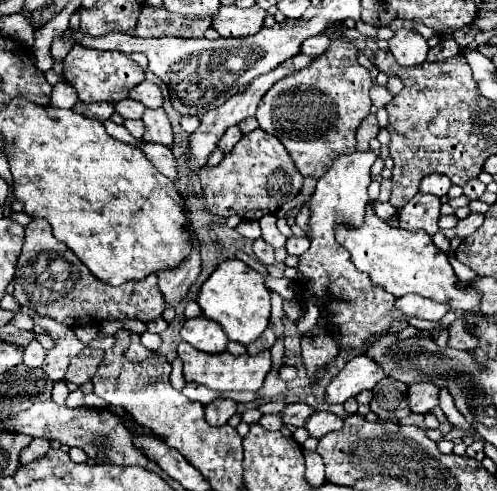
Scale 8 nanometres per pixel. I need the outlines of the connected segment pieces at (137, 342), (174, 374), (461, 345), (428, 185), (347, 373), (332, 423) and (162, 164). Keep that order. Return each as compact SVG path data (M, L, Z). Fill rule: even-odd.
M131 333L131 347L127 349L127 357L129 359L145 359L145 357L149 357L149 355L155 355L155 353L151 353L151 351L147 351L143 345L141 345L141 339L139 339L139 335L137 333Z
M175 359L173 363L173 371L171 371L171 385L175 387L175 389L183 389L185 387L185 379L183 379L183 363L179 361L179 359Z
M457 319L449 327L449 341L447 341L447 345L453 347L453 349L475 349L479 345L479 341L471 333L467 333L463 319Z
M431 173L431 175L423 177L423 181L419 185L419 191L421 193L431 193L431 195L437 195L437 197L443 197L443 195L447 195L449 187L451 187L451 181L447 179L447 175Z
M357 355L345 363L327 387L329 403L345 403L365 389L373 389L383 379L383 369L367 355Z
M315 411L311 415L311 419L307 419L307 423L305 423L305 429L315 439L321 439L323 435L327 435L331 431L339 431L339 427L343 427L343 419L333 413L327 413L327 411Z
M143 143L141 151L165 177L169 177L171 181L177 181L177 163L169 147L163 147L157 143Z

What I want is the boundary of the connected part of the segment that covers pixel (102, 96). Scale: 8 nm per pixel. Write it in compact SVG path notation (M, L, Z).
M75 45L69 55L63 59L63 75L65 81L77 89L77 95L85 103L109 101L117 103L129 97L129 91L145 79L143 69L127 55L119 51L95 51Z

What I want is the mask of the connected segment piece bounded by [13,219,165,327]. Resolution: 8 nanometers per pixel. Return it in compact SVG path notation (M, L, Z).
M33 219L25 227L25 245L17 261L13 297L19 305L25 305L69 327L123 319L139 319L149 323L151 319L161 317L165 311L165 301L157 287L157 275L149 275L143 281L129 281L119 287L105 285L91 275L91 271L65 243L53 237L51 225L45 219Z

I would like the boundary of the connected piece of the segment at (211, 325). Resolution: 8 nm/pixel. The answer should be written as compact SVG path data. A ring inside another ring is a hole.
M207 317L187 319L181 327L181 337L183 337L183 341L191 343L199 351L205 351L211 355L223 353L227 349L227 343L229 343L223 329Z

